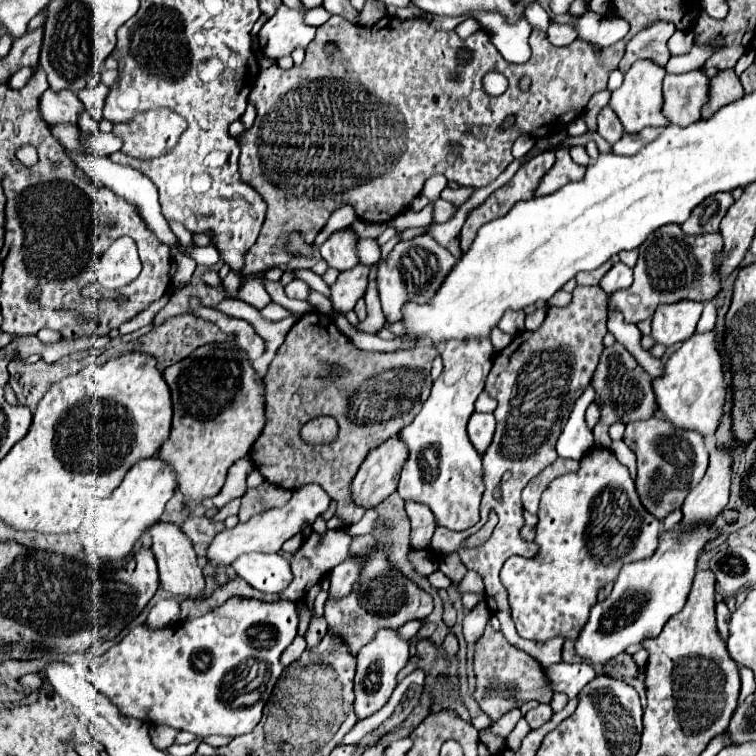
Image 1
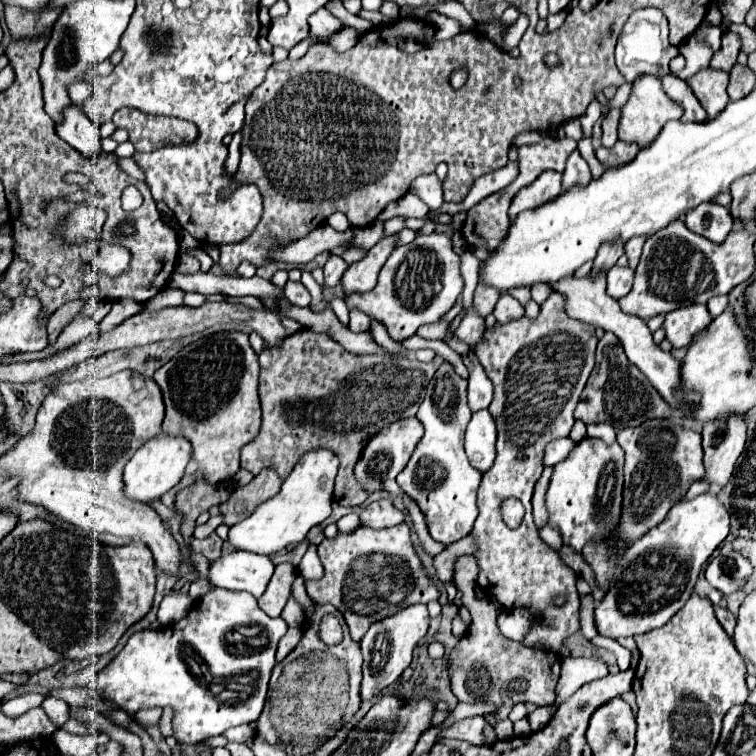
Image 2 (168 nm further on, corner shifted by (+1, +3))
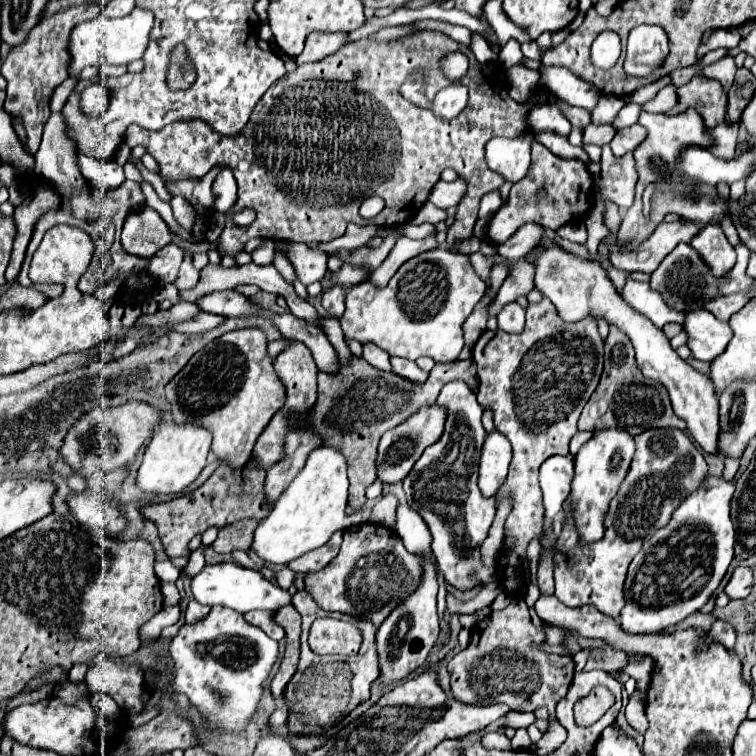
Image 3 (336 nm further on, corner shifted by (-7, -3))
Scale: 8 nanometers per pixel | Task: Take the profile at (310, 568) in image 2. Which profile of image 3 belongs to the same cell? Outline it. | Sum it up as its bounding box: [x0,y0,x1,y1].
[278,566,296,590]

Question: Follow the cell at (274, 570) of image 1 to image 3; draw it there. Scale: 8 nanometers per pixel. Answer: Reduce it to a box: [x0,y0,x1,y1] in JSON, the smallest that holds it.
[192,562,292,614]

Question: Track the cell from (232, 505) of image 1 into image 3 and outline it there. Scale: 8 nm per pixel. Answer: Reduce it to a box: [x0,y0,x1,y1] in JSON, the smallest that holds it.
[186,546,208,576]

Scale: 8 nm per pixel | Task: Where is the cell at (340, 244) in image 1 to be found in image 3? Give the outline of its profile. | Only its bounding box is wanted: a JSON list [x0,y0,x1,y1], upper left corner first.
[322,286,346,316]

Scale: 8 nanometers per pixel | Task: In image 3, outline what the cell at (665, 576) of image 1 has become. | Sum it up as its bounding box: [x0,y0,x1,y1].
[620,476,736,634]

